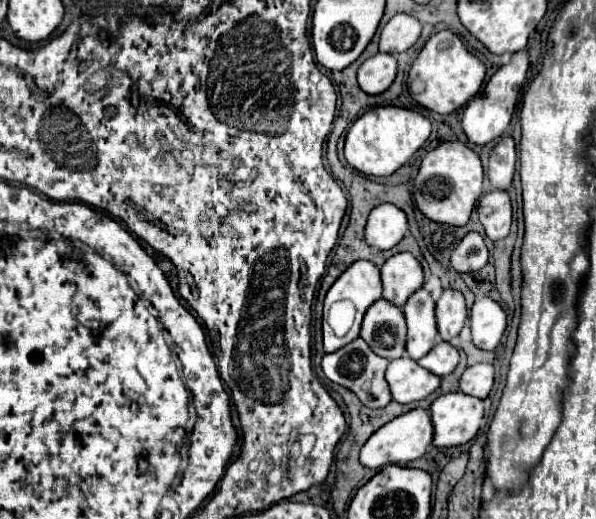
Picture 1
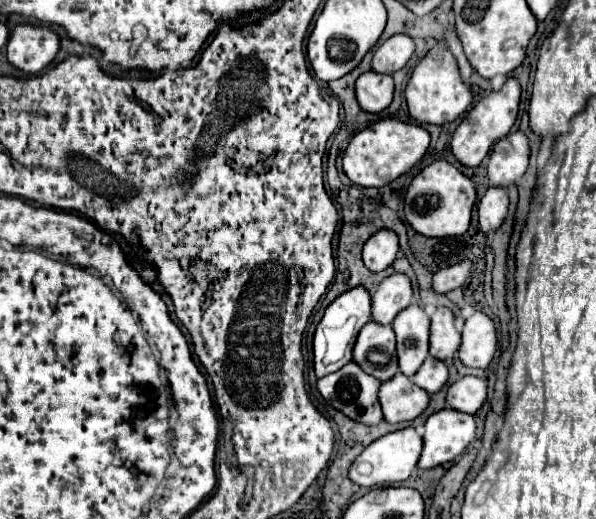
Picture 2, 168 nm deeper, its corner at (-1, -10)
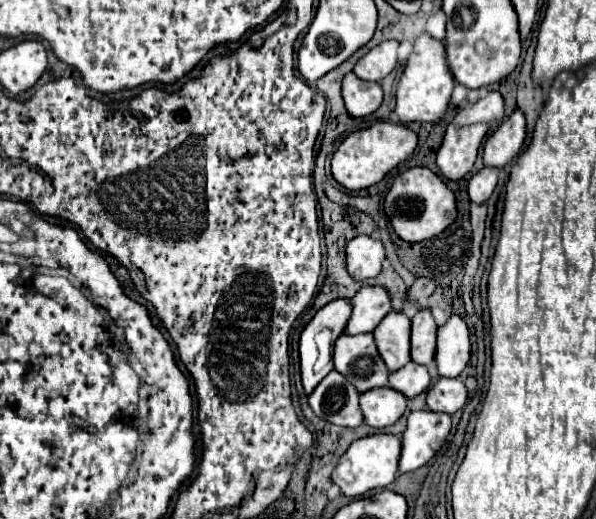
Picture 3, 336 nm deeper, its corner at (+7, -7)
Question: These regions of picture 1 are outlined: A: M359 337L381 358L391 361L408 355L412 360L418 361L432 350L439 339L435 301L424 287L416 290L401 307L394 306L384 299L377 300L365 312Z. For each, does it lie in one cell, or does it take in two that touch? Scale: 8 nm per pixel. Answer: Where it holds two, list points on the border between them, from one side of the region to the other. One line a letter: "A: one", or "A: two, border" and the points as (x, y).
A: two, border (401, 307), (406, 327), (405, 352), (407, 354)

